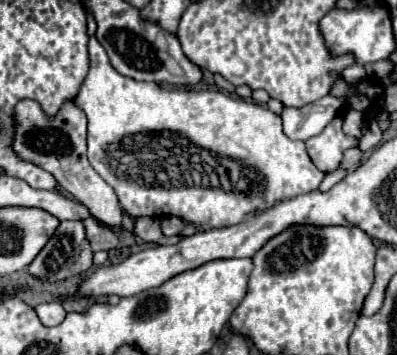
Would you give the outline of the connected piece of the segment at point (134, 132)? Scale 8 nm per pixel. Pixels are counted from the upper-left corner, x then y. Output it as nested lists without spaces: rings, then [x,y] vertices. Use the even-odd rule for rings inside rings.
[[[92,36],[88,42],[88,54],[90,67],[88,76],[78,92],[78,96],[74,98],[74,104],[86,114],[88,118],[88,162],[92,164],[92,168],[104,178],[104,182],[108,182],[114,192],[118,194],[118,200],[124,208],[124,212],[128,212],[132,218],[142,218],[142,216],[180,216],[184,220],[188,220],[194,226],[202,226],[202,228],[224,228],[224,226],[234,226],[244,222],[252,212],[262,212],[262,210],[270,210],[274,204],[294,198],[298,194],[306,194],[312,192],[320,186],[320,182],[324,180],[326,172],[318,170],[316,164],[310,160],[304,142],[296,142],[290,140],[284,130],[282,130],[282,122],[280,116],[276,116],[274,112],[270,112],[266,106],[260,106],[256,102],[248,102],[242,98],[230,98],[222,92],[210,92],[210,90],[184,90],[184,88],[166,88],[166,86],[158,86],[156,82],[138,82],[126,76],[120,76],[108,56],[106,50],[100,46],[100,42]]]

